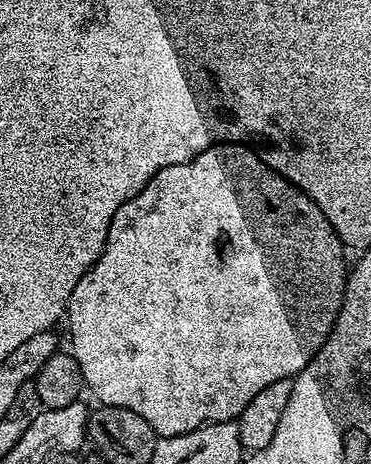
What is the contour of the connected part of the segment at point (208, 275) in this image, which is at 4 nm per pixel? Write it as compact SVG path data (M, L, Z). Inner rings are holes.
M220 144L211 146L208 150L202 150L193 160L166 166L165 169L157 172L148 180L146 188L137 197L130 198L125 204L121 204L121 208L117 208L107 233L107 243L103 245L103 253L88 268L85 276L81 276L81 280L77 280L77 288L73 288L71 299L67 302L65 322L67 318L67 326L71 329L69 350L79 362L86 389L95 393L96 403L105 406L116 406L117 408L129 408L129 412L137 412L137 416L145 416L145 420L149 420L149 424L155 429L155 433L159 438L172 438L178 434L196 430L198 426L206 426L208 422L230 422L238 419L239 413L245 408L245 404L249 404L249 400L253 400L253 396L257 396L257 392L261 392L261 388L265 388L277 380L294 379L295 375L300 374L307 367L311 357L323 347L324 340L327 339L328 334L335 327L335 321L343 303L343 293L347 287L349 266L348 263L343 263L343 253L345 253L343 241L339 239L337 232L329 224L329 220L325 220L321 208L317 208L317 204L313 204L313 200L307 194L302 194L291 182L285 181L280 174L270 170L260 160L259 155L246 145Z

